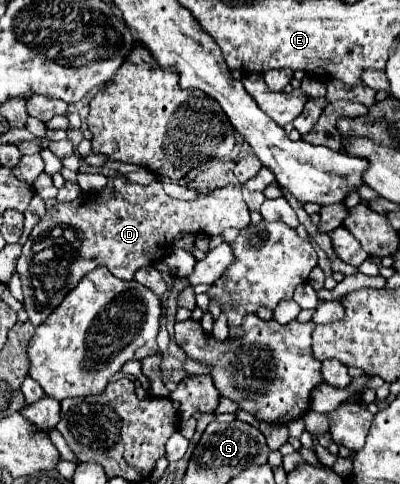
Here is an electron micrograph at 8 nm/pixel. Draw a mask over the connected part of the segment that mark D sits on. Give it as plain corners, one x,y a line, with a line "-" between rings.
116,172
114,176
108,176
108,184
94,194
94,200
92,194
82,194
72,202
56,202
40,220
40,232
30,234
28,242
22,246
22,256
16,266
22,276
24,310
28,312
30,322
34,326
40,326
50,316
50,312
64,300
64,296
82,280
82,276
94,270
96,266
108,266
114,276
122,280
132,280
138,268
162,262
172,252
172,242
178,234
218,236
226,228
248,228
248,224
250,210
242,198
240,184
226,184
224,188
202,194
192,202
184,202
168,196
160,180
142,186
128,182
124,174

